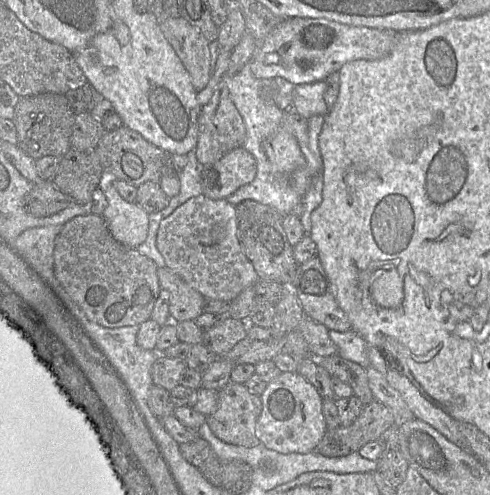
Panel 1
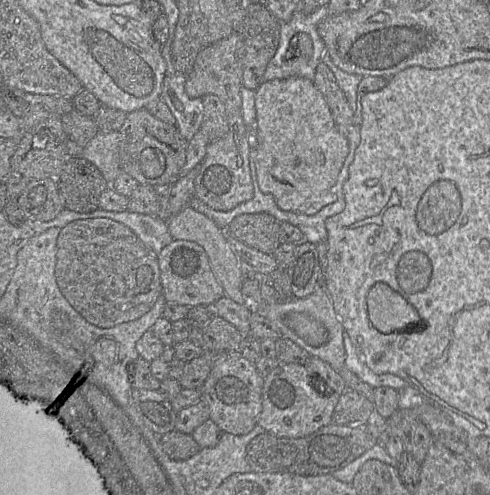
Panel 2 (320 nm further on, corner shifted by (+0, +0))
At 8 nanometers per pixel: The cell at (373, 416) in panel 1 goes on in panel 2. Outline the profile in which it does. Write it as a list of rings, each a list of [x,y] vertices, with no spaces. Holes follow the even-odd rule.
[[[330,423],[302,438],[278,437],[264,432],[248,443],[246,453],[247,462],[254,472],[317,476],[332,474],[344,468],[378,443],[372,434],[371,423],[355,425]]]

